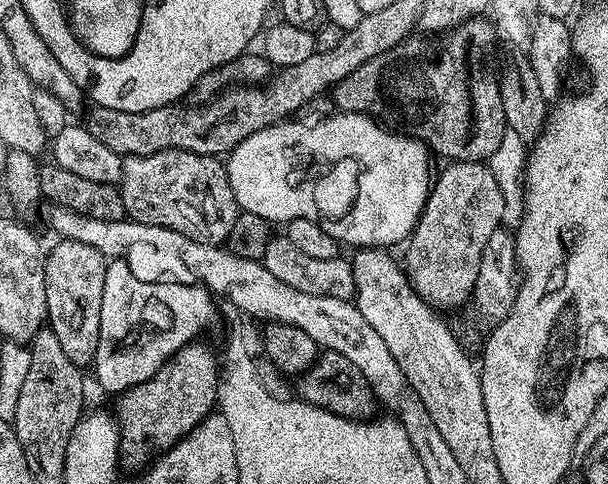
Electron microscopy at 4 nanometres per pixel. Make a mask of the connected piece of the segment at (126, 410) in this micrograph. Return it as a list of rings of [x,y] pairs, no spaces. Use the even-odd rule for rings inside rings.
[[[191,342],[176,350],[174,357],[164,362],[148,382],[140,382],[117,397],[118,405],[112,412],[118,424],[120,448],[123,453],[130,452],[132,459],[142,460],[159,450],[173,448],[215,411],[220,360],[208,345],[198,343],[202,342]]]

